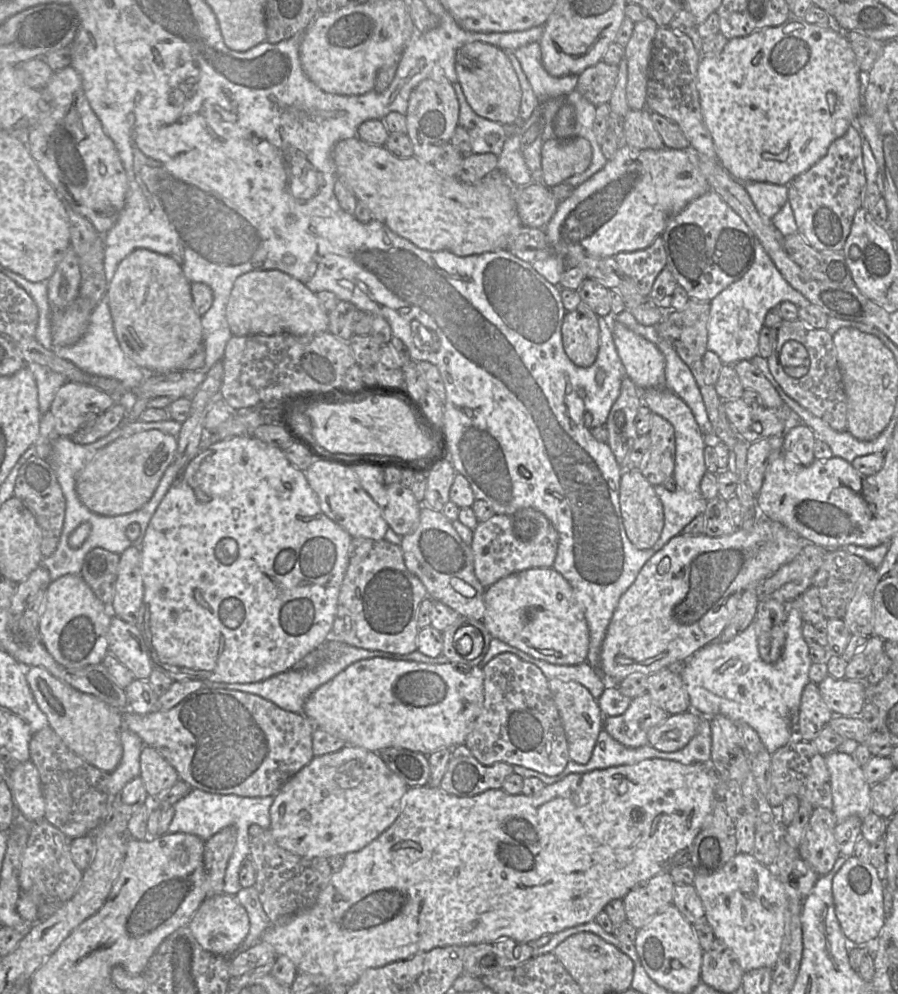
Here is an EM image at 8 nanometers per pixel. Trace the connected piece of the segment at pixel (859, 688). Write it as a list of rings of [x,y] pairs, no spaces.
[[[828,675],[818,683],[820,693],[835,716],[857,716],[866,703],[866,682]]]

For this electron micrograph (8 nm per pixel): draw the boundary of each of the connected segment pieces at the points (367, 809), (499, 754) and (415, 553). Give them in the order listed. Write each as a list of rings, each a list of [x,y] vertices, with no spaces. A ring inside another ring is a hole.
[[[353,745],[312,758],[274,795],[270,832],[281,848],[307,860],[345,856],[367,846],[399,816],[408,790],[378,753]]]
[[[510,652],[496,655],[482,668],[482,710],[464,745],[486,766],[506,762],[547,776],[560,774],[570,756],[562,721],[549,688],[549,679],[536,665]]]
[[[421,505],[420,519],[417,528],[408,535],[402,537],[400,544],[407,569],[415,575],[424,585],[427,597],[433,601],[441,602],[457,612],[460,617],[482,621],[485,613],[484,588],[474,573],[474,560],[471,547],[464,543],[452,523],[441,513]],[[453,578],[458,578],[472,586],[476,594],[472,598],[467,598],[456,592],[450,584]]]

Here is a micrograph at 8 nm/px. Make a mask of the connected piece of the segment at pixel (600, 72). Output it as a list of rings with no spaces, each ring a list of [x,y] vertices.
[[[599,61],[578,75],[577,90],[595,107],[608,103],[614,89],[618,66]]]

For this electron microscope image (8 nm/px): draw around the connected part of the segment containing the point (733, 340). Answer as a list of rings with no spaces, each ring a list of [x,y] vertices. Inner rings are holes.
[[[757,239],[755,250],[754,261],[749,270],[710,302],[707,350],[716,353],[724,365],[751,360],[759,354],[759,334],[764,326],[765,316],[771,308],[778,307],[785,301],[797,307],[811,304],[786,282]]]

